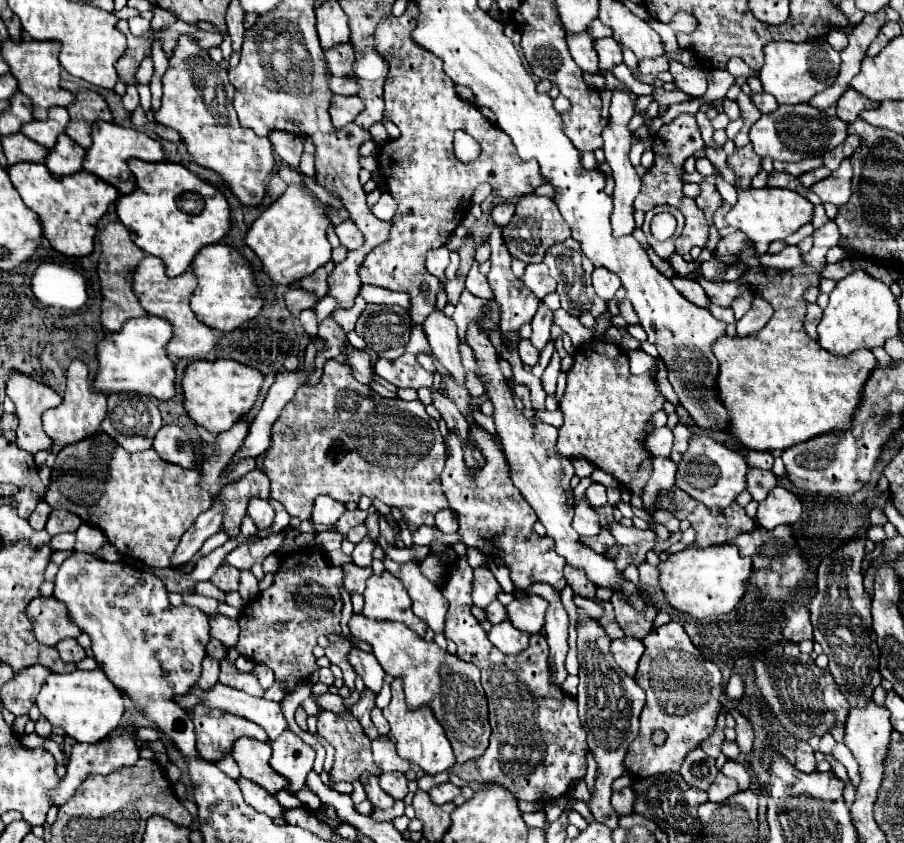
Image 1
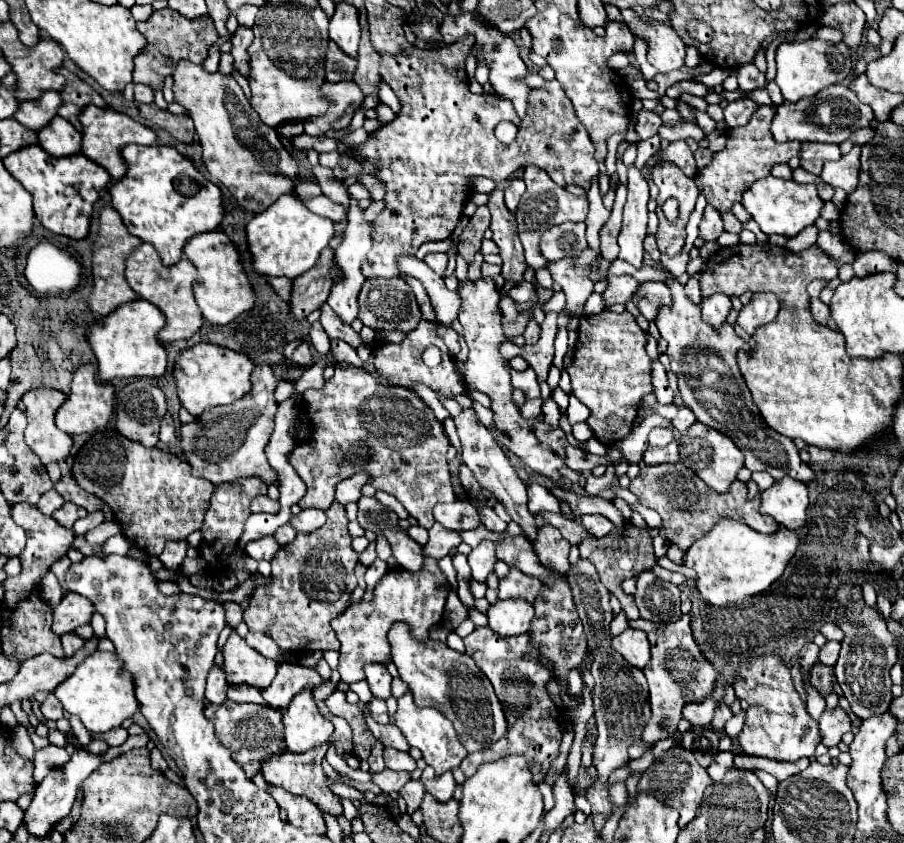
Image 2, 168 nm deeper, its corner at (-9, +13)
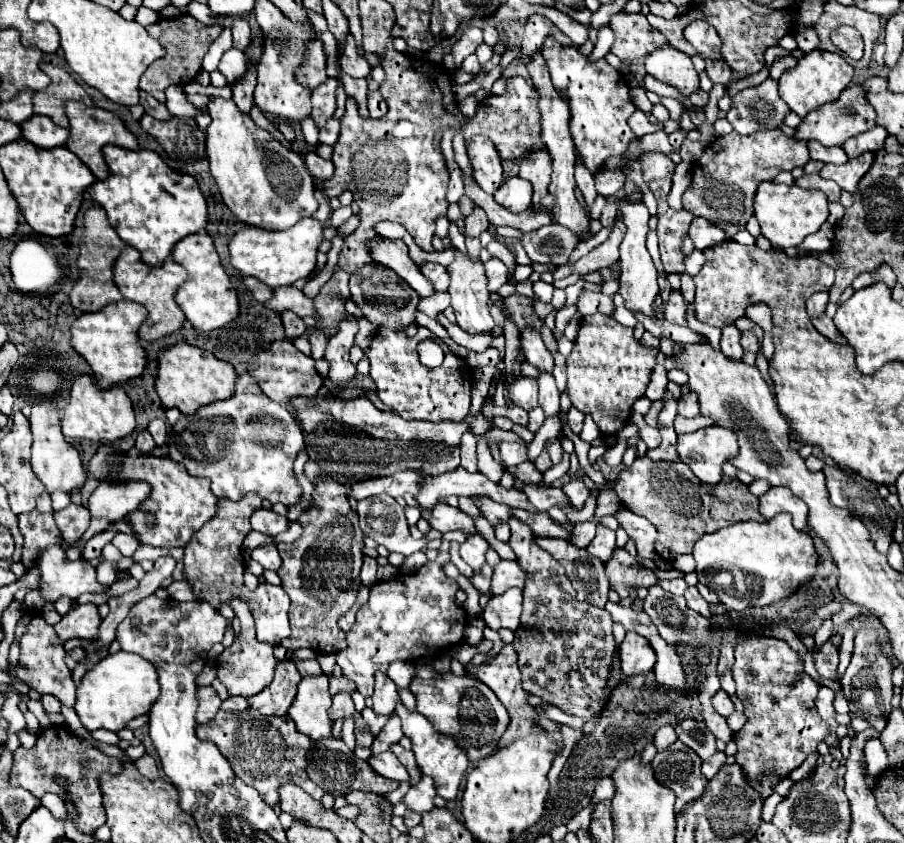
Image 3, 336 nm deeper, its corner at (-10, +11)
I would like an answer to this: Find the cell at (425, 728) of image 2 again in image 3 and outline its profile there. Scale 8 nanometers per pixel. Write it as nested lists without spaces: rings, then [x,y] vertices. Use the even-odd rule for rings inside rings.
[[[403,703],[397,705],[397,711],[395,711],[399,717],[401,717],[401,723],[403,723],[403,733],[411,739],[413,743],[413,753],[415,753],[415,759],[417,759],[417,765],[419,769],[423,771],[423,775],[429,775],[433,781],[435,781],[435,787],[437,787],[437,795],[447,799],[447,801],[453,801],[457,797],[457,789],[459,789],[459,783],[461,783],[461,777],[465,775],[467,767],[469,767],[469,759],[467,755],[463,755],[463,749],[449,737],[445,735],[439,735],[427,717],[419,715],[417,711],[407,711]]]

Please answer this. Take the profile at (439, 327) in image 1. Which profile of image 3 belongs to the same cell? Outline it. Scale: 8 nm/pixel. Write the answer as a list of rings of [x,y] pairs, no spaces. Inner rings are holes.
[[[377,237],[367,243],[371,257],[375,263],[381,263],[389,269],[393,269],[401,279],[405,279],[421,297],[427,297],[433,291],[433,285],[425,275],[419,271],[419,267],[411,261],[407,253],[407,245],[401,239],[387,239],[387,237]]]

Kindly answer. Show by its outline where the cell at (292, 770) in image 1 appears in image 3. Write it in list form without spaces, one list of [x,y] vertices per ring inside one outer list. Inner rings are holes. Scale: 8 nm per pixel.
[[[325,675],[303,677],[297,685],[297,695],[289,709],[289,717],[295,721],[299,733],[311,737],[313,741],[319,741],[331,735],[333,721],[327,715],[329,707],[329,679]]]

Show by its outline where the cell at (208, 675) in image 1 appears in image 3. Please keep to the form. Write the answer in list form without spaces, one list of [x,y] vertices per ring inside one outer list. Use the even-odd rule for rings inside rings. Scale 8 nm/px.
[[[211,685],[209,687],[199,687],[197,697],[199,697],[199,707],[197,707],[195,721],[197,721],[197,725],[203,725],[203,723],[209,723],[215,717],[215,713],[221,707],[221,699]]]

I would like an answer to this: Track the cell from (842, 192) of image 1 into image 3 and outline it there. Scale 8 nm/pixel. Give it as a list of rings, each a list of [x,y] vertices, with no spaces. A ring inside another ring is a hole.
[[[865,153],[855,159],[849,159],[845,165],[825,165],[819,175],[823,179],[835,181],[841,189],[853,193],[857,189],[859,179],[869,171],[871,163],[875,161],[875,153]]]

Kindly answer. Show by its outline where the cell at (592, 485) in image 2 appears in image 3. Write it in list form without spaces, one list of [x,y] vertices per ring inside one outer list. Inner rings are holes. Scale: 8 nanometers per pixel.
[[[571,479],[571,481],[567,481],[567,483],[561,487],[561,491],[565,493],[567,501],[569,501],[575,509],[583,509],[585,499],[589,497],[589,489],[583,485],[581,479]]]

